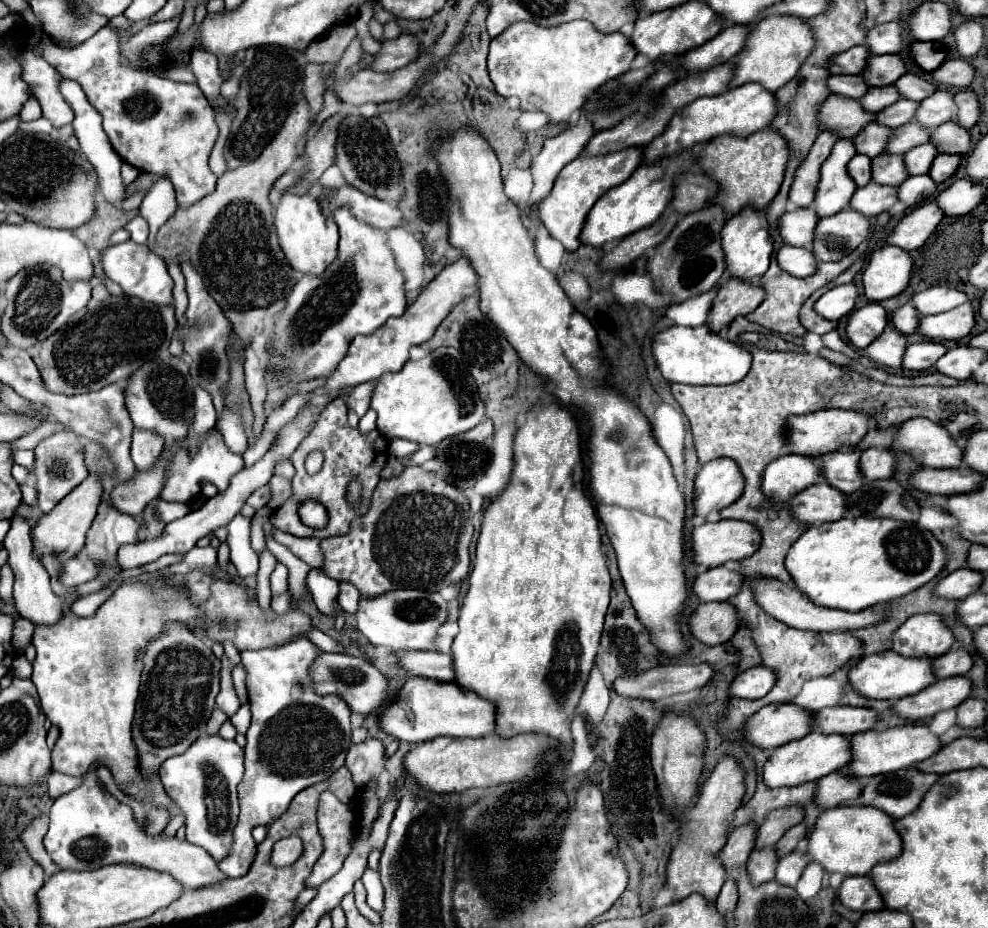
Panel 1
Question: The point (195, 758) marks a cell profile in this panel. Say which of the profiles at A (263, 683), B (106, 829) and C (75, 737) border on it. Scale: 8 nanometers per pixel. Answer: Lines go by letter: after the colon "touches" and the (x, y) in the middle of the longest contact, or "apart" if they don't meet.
A: touches (238, 807)
B: touches (202, 847)
C: touches (167, 793)

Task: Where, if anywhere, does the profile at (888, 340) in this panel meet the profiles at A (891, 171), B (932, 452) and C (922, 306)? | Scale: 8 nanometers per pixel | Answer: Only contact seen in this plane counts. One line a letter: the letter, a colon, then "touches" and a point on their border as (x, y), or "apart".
A: apart
B: apart
C: apart

